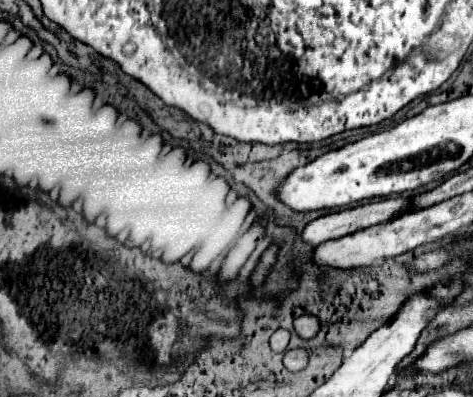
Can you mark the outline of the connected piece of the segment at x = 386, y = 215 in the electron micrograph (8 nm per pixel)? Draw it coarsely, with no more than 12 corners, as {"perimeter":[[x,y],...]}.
{"perimeter":[[395,197],[311,221],[303,241],[319,245],[393,221],[411,209]]}

